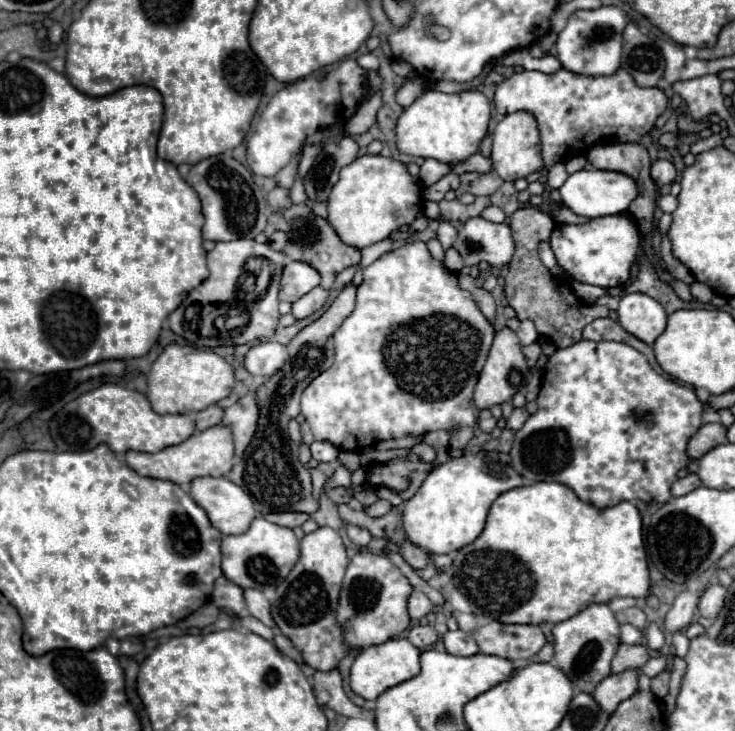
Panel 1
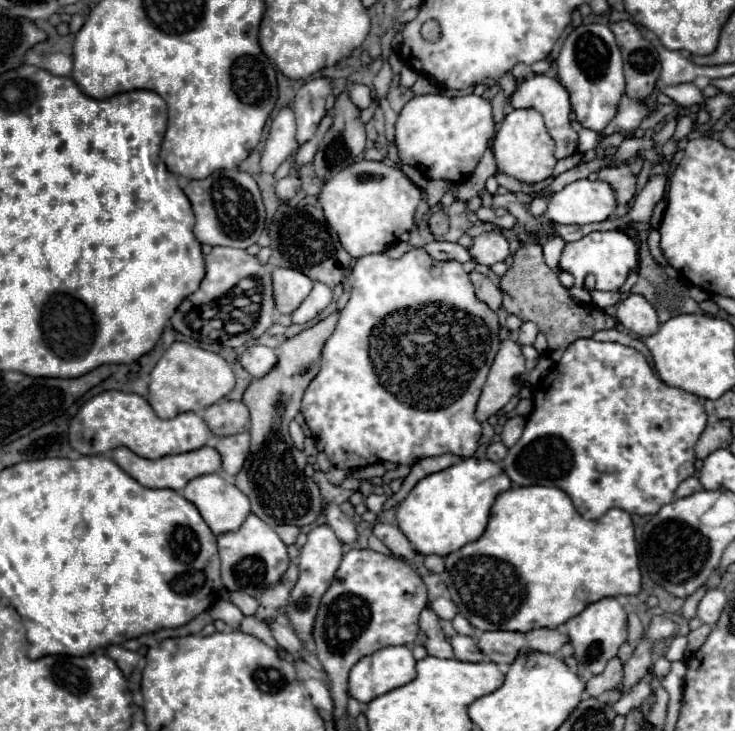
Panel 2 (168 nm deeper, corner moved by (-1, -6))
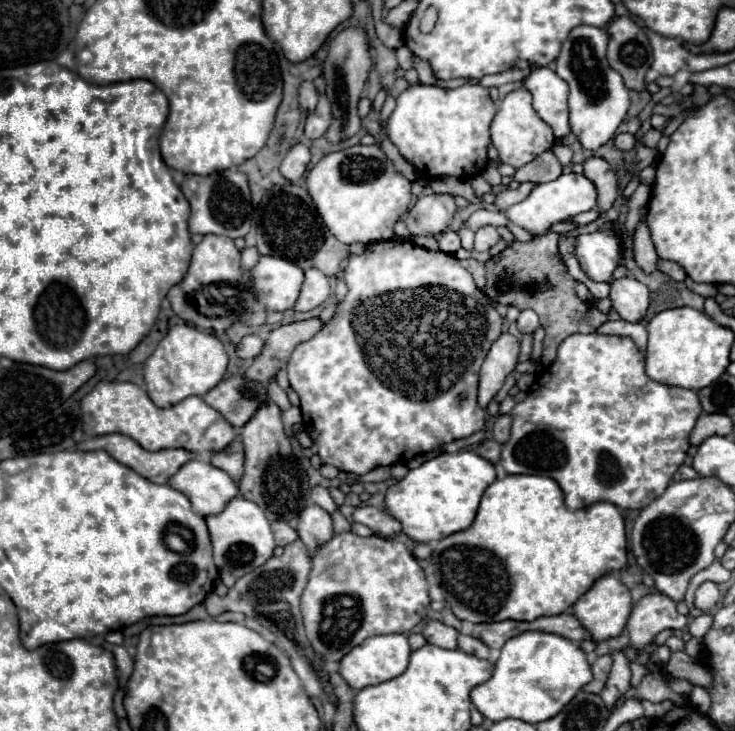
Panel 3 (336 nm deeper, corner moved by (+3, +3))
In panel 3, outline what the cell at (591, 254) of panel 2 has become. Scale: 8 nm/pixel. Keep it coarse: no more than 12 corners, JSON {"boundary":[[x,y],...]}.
{"boundary":[[614,232],[576,238],[576,258],[594,282],[610,282],[620,264]]}

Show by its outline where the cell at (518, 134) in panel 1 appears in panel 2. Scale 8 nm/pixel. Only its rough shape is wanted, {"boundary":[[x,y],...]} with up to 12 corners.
{"boundary":[[514,109],[494,139],[498,171],[522,183],[548,179],[554,141],[542,115]]}

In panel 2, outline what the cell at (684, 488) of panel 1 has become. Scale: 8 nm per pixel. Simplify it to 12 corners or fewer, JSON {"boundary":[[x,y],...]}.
{"boundary":[[688,477],[678,485],[676,497],[688,497],[702,491],[696,477]]}

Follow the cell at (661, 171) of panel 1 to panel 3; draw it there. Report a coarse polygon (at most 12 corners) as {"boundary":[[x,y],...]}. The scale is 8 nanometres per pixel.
{"boundary":[[644,220],[634,234],[634,260],[646,272],[656,270],[658,254]]}

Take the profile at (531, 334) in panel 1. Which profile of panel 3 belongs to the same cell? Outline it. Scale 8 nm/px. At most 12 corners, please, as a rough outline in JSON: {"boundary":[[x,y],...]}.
{"boundary":[[522,310],[518,330],[532,334],[540,326],[534,310]]}

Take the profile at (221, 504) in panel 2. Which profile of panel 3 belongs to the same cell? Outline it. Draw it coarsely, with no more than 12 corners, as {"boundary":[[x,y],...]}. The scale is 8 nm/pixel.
{"boundary":[[188,460],[168,484],[200,516],[218,514],[238,486],[206,460]]}

